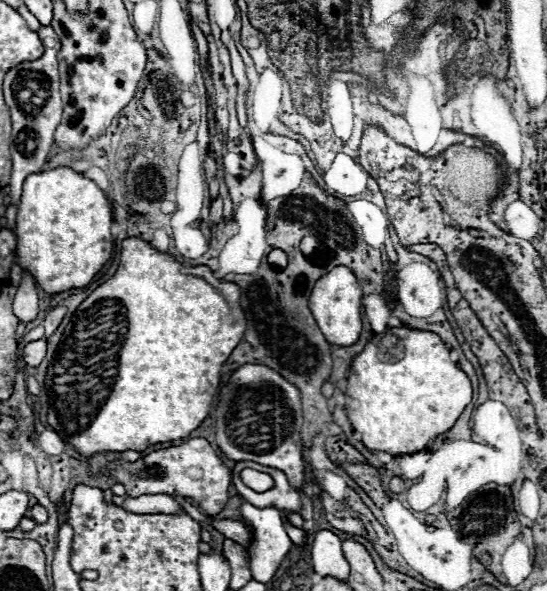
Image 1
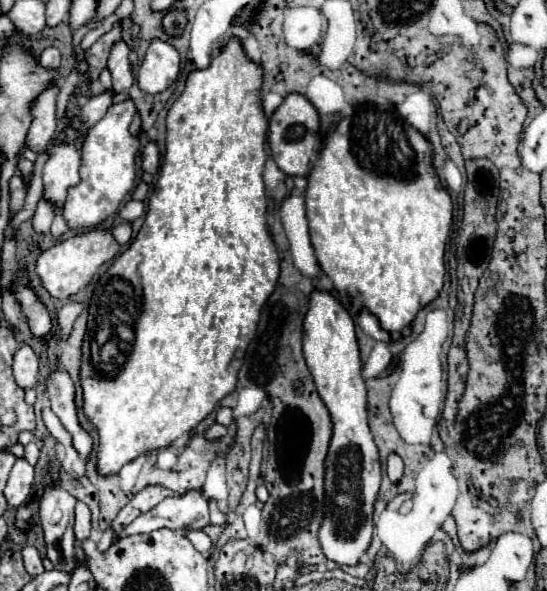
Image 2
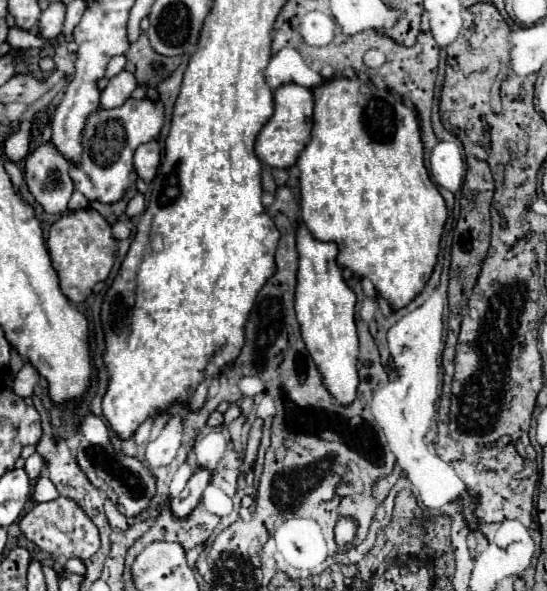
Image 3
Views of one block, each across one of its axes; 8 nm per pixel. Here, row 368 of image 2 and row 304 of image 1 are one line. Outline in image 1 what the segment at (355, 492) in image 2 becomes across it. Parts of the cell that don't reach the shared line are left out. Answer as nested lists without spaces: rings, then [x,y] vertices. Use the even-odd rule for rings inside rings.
[[[336,266],[334,270],[330,270],[330,274],[322,276],[312,290],[310,310],[330,344],[336,346],[356,344],[362,332],[362,290],[352,270],[346,266]]]

